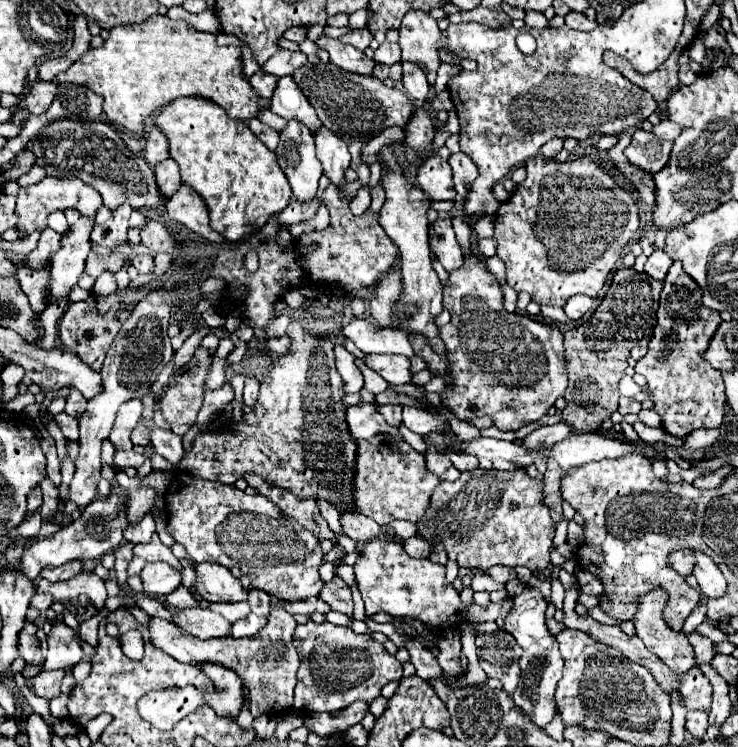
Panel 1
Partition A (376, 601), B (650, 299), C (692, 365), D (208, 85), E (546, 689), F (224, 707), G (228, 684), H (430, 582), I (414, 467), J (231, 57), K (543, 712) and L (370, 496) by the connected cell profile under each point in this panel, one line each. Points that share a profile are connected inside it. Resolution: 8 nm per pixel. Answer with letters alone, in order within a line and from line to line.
A H
B
C
D J
E K
F G
I L

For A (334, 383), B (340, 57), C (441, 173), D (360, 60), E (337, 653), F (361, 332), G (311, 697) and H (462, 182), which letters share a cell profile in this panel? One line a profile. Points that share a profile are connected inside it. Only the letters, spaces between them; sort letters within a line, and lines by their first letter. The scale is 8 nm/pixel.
A
B D
C
E G
F
H

